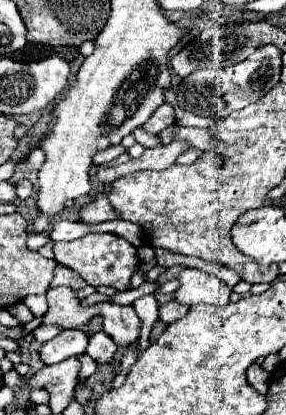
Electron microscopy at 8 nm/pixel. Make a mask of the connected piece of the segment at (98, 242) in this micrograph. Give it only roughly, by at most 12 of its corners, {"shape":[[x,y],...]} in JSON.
{"shape":[[113,233],[57,241],[55,261],[89,285],[129,289],[135,247]]}

